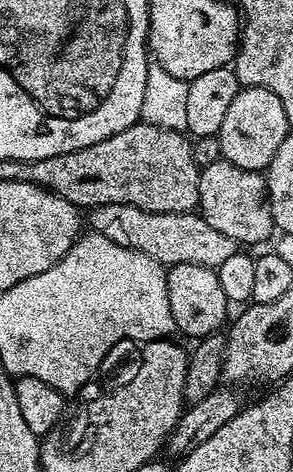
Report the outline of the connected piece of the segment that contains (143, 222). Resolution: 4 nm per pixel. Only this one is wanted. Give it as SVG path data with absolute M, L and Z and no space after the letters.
M103 204L91 209L86 220L92 223L91 231L97 236L110 238L118 246L138 250L165 266L174 264L193 264L218 269L230 254L238 250L238 245L226 234L214 230L210 222L196 212L171 212L158 214L150 210L138 210L138 206L125 204Z

